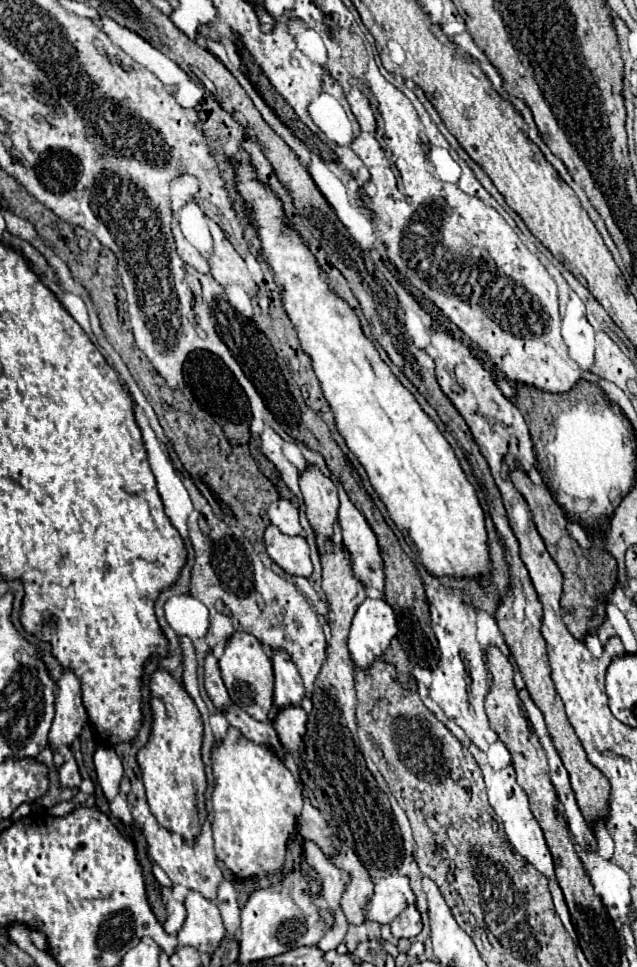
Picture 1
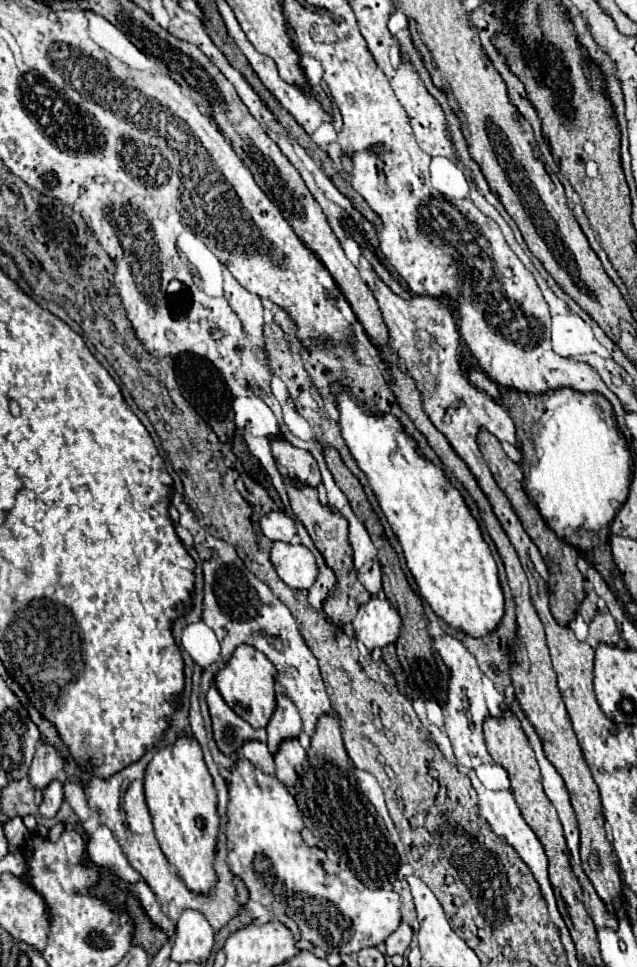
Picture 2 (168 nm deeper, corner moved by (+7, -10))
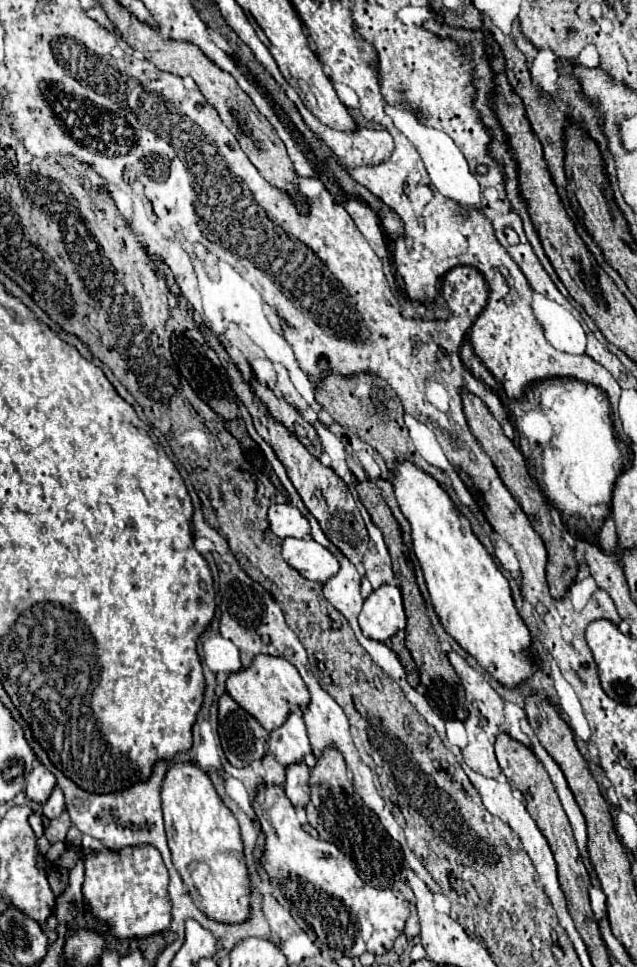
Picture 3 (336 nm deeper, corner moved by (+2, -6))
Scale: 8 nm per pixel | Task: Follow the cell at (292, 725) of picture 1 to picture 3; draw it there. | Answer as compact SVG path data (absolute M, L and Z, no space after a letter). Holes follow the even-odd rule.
M296 762L286 768L284 790L286 790L286 796L290 798L290 802L294 804L294 808L304 808L306 802L310 800L308 778L310 778L310 770L304 762Z

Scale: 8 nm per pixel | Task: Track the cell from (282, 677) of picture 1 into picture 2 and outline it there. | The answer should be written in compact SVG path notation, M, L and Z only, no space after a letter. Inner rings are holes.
M277 696L277 708L265 730L271 754L277 752L277 746L281 746L285 738L297 738L301 734L301 716L287 696Z

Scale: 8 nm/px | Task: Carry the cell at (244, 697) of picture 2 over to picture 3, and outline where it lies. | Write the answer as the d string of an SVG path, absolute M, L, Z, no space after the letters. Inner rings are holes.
M258 654L248 668L232 672L226 680L226 690L268 732L282 726L282 722L294 710L294 706L308 704L308 688L306 688L304 680L300 678L298 670L284 658L276 658L276 656L268 656L268 654Z

